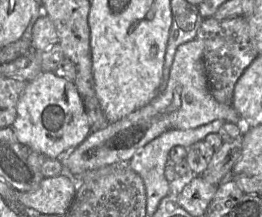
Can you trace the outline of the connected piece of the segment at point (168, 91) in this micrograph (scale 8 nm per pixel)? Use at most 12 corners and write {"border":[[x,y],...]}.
{"border":[[202,44],[177,48],[165,91],[91,132],[61,175],[129,162],[166,131],[238,123],[212,96]]}

